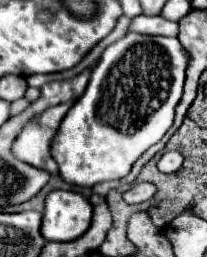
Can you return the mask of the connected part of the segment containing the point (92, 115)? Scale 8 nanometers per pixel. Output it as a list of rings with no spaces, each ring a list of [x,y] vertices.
[[[130,33],[126,35],[122,41],[116,41],[114,45],[110,45],[106,49],[106,53],[102,55],[102,59],[98,61],[98,65],[92,69],[92,75],[90,75],[90,83],[84,91],[84,95],[70,107],[70,111],[66,113],[66,117],[62,119],[60,127],[58,127],[58,135],[52,139],[52,155],[54,155],[54,161],[58,163],[58,171],[60,171],[60,177],[70,183],[70,185],[78,185],[78,187],[94,187],[96,183],[102,183],[102,181],[114,181],[114,179],[122,179],[130,173],[130,167],[134,165],[134,161],[148,149],[152,147],[154,143],[158,143],[164,133],[168,131],[168,127],[172,125],[174,121],[174,109],[176,105],[180,103],[182,99],[182,91],[184,91],[184,79],[186,79],[186,67],[188,67],[188,53],[184,53],[184,47],[180,45],[180,41],[176,37],[152,37],[152,35],[138,35],[138,33]]]

